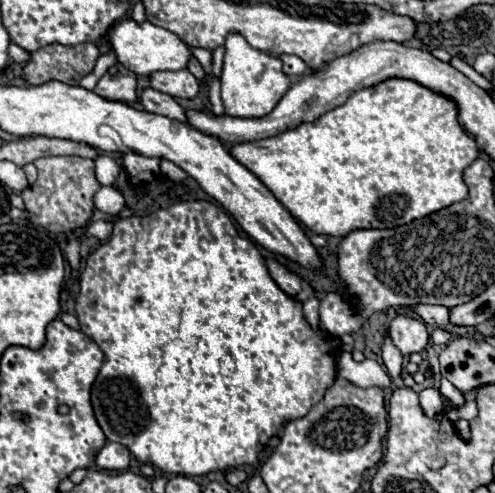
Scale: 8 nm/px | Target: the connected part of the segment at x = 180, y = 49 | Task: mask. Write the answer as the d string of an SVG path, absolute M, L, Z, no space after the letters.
M127 18L127 20L121 20L119 24L113 24L107 34L107 44L115 50L117 62L121 62L125 68L129 68L135 74L145 74L145 76L149 76L151 72L157 72L157 70L187 68L187 62L191 58L189 46L179 36L175 36L173 32L167 32L165 28L155 26L147 20L137 24L135 20Z

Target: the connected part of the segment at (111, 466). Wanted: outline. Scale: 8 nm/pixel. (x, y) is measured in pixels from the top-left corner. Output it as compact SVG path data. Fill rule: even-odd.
M107 442L97 454L97 466L101 470L125 470L129 466L129 460L129 450L123 448L123 444L115 442Z

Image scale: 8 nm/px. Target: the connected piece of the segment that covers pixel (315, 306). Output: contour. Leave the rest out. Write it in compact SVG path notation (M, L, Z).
M309 298L309 300L303 302L303 316L313 330L319 328L319 312L317 310L319 310L319 300L317 298Z

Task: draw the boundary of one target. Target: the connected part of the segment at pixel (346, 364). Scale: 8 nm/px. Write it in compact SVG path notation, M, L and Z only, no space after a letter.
M339 350L337 352L337 376L349 380L351 384L359 386L359 388L389 388L391 378L385 374L383 366L375 360L363 360L363 362L355 362L351 358L349 352Z

